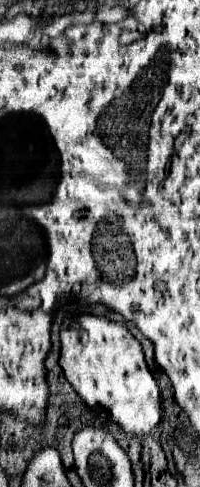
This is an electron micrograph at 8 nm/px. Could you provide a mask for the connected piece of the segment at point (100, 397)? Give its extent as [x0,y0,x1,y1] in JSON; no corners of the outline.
[59,316,161,436]

